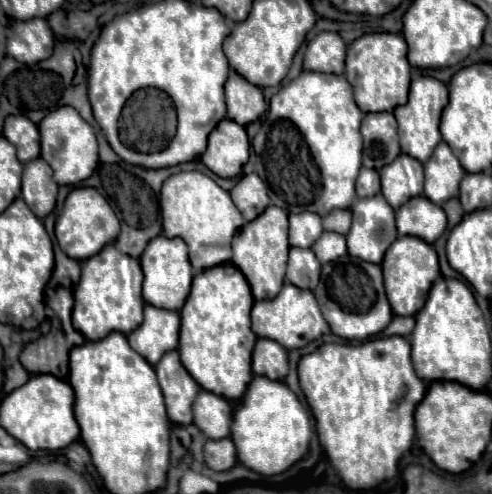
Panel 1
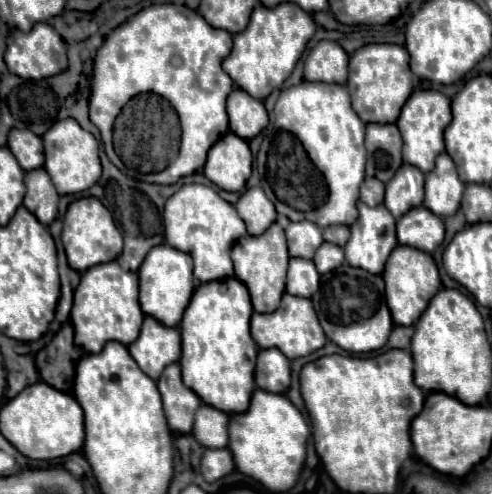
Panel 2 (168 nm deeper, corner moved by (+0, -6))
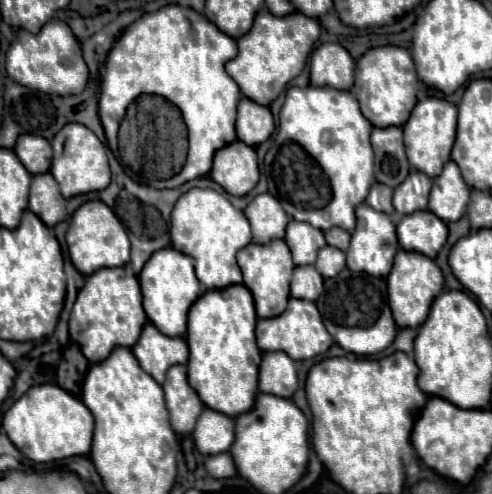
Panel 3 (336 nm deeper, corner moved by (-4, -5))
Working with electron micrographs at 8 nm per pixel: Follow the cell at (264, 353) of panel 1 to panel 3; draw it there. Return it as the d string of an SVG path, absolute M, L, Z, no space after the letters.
M265 352L259 368L259 390L291 398L297 390L295 362L283 352Z

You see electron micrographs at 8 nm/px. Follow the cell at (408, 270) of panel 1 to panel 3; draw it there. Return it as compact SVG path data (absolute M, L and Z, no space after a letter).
M399 250L399 254L395 256L393 270L387 278L389 306L391 306L395 324L399 328L419 328L425 322L427 314L429 314L431 302L441 292L443 292L443 274L441 274L439 266L431 258L427 258L425 254Z

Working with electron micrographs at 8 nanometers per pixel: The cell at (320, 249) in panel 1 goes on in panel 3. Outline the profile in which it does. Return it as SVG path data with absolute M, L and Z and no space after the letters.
M323 246L323 250L319 250L315 268L319 270L319 274L323 274L323 278L333 278L335 274L339 274L339 270L345 268L345 252L333 246Z

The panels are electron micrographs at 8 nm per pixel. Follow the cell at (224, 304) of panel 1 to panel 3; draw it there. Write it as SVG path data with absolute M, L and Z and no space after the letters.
M243 284L223 290L205 292L189 310L189 386L199 394L201 402L231 418L251 410L257 396L257 372L261 350L255 344L255 304L251 292Z

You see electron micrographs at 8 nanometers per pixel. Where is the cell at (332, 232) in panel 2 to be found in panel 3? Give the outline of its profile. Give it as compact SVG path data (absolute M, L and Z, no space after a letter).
M331 228L325 232L325 238L327 238L327 244L329 246L335 246L339 250L347 250L349 246L349 232L341 230L341 228Z

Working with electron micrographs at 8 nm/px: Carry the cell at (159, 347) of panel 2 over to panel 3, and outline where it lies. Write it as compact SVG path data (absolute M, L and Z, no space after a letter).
M151 322L145 324L139 342L131 348L141 368L157 382L163 384L167 370L175 364L187 364L187 342L161 334Z

